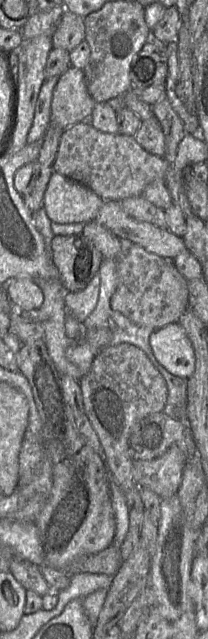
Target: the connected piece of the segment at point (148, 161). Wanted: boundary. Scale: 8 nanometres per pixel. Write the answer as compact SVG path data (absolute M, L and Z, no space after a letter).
M80 122L77 124L74 124L67 129L65 129L61 135L61 138L59 140L57 155L53 164L53 171L55 171L58 174L61 174L73 181L76 181L89 189L91 189L93 192L95 192L101 199L104 201L121 201L123 199L139 196L142 194L143 190L152 182L156 180L165 180L166 174L171 166L171 162L168 161L165 157L159 157L152 155L148 152L146 152L136 141L135 137L122 135L122 134L109 134L104 133L96 128L94 128L89 122Z

